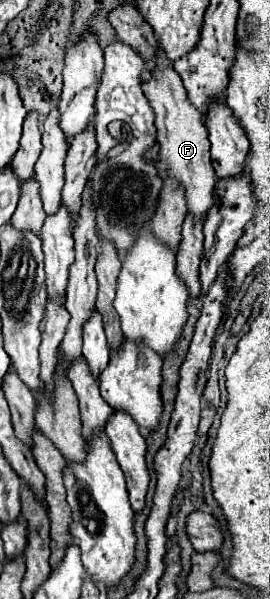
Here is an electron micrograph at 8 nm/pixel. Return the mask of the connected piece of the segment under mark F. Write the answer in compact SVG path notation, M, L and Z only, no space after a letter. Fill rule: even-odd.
M160 47L156 49L154 63L156 67L152 71L144 71L142 91L148 97L156 115L160 159L168 165L168 171L172 173L172 177L176 177L184 185L188 211L196 217L206 217L206 211L214 203L216 175L210 163L210 141L208 141L208 129L204 125L204 117L190 103L180 75L174 71L172 61L164 57L164 51Z

